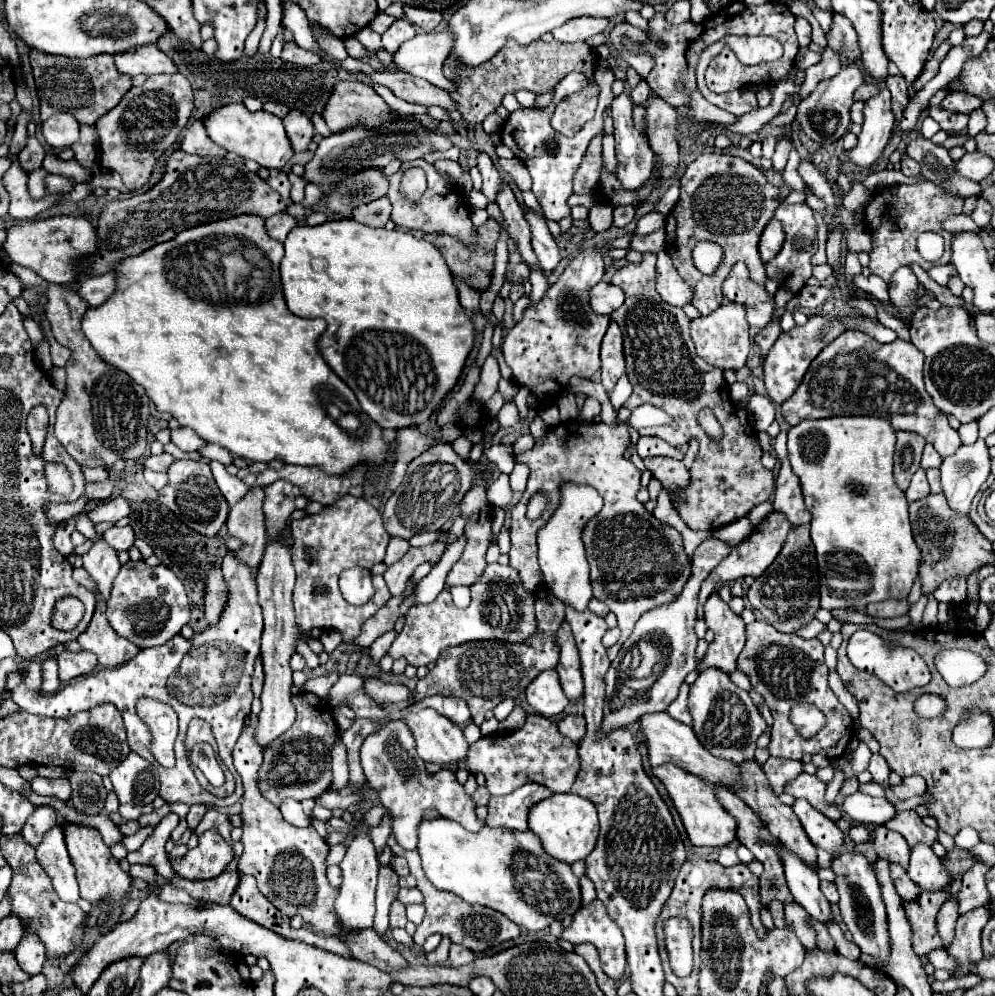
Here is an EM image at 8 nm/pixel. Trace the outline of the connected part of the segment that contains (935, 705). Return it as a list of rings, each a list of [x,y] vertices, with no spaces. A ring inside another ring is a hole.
[[[920,694],[914,702],[916,716],[924,718],[924,720],[940,718],[940,716],[944,716],[946,710],[948,710],[948,702],[940,694]]]

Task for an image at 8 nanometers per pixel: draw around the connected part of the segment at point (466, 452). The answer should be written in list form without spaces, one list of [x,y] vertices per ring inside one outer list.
[[[460,436],[458,440],[452,442],[452,448],[454,448],[454,452],[456,452],[462,460],[468,460],[468,458],[470,458],[470,450],[472,450],[472,442],[470,442],[466,436]]]

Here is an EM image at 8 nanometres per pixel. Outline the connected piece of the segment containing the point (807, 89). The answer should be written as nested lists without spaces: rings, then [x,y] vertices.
[[[824,48],[822,50],[822,60],[806,70],[806,82],[804,82],[802,90],[800,90],[800,98],[808,96],[816,88],[816,84],[820,80],[836,76],[836,72],[840,72],[840,68],[842,68],[840,56],[832,48]]]

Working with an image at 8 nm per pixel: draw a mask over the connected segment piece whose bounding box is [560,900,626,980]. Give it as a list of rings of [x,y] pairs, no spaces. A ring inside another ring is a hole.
[[[594,900],[592,904],[580,908],[572,918],[572,924],[562,932],[560,938],[572,944],[592,942],[596,948],[600,948],[602,970],[614,980],[624,976],[624,936],[606,914],[606,908],[604,904],[600,904],[600,900]]]

